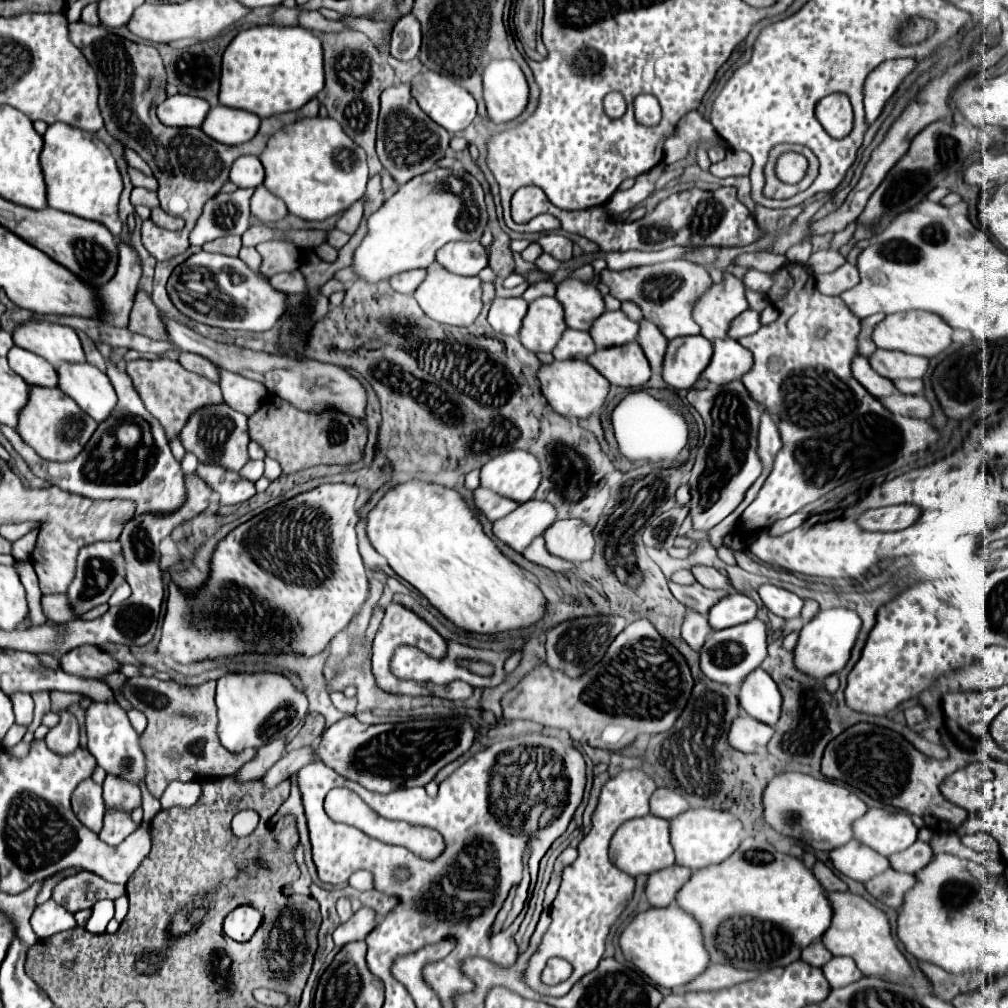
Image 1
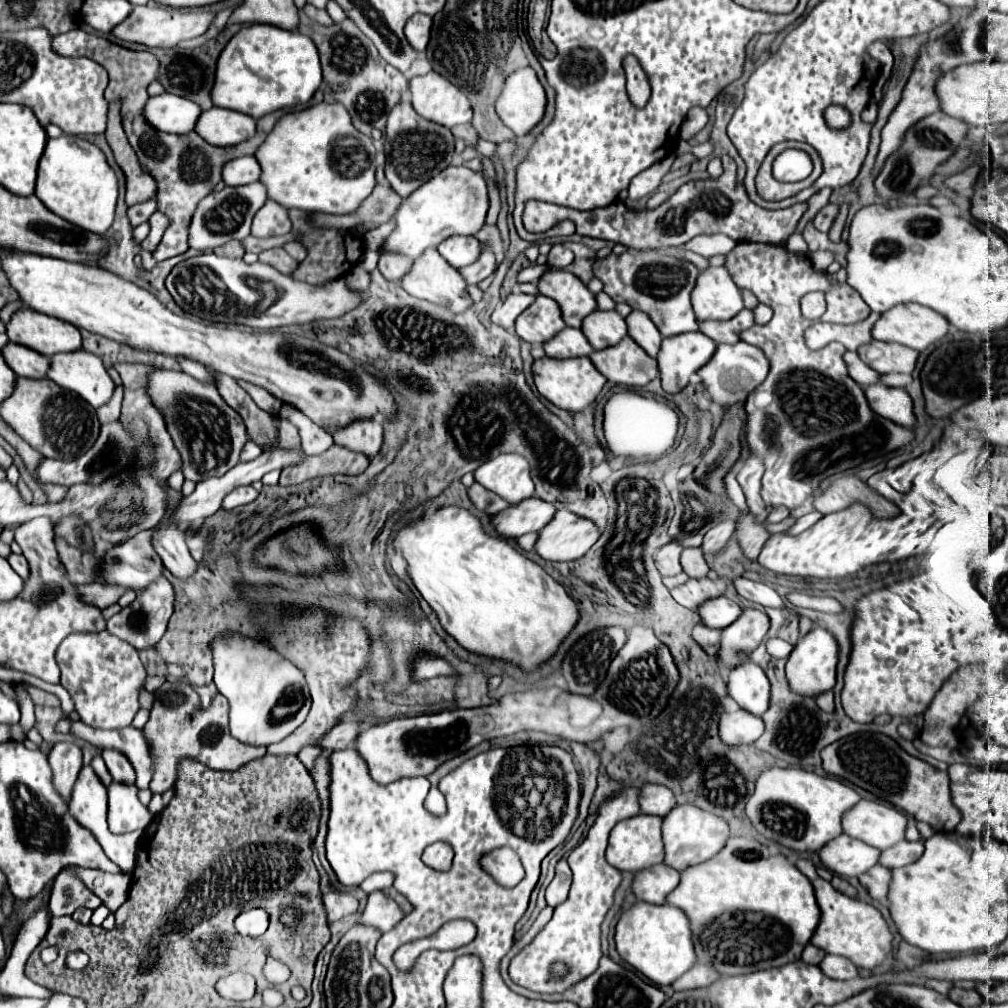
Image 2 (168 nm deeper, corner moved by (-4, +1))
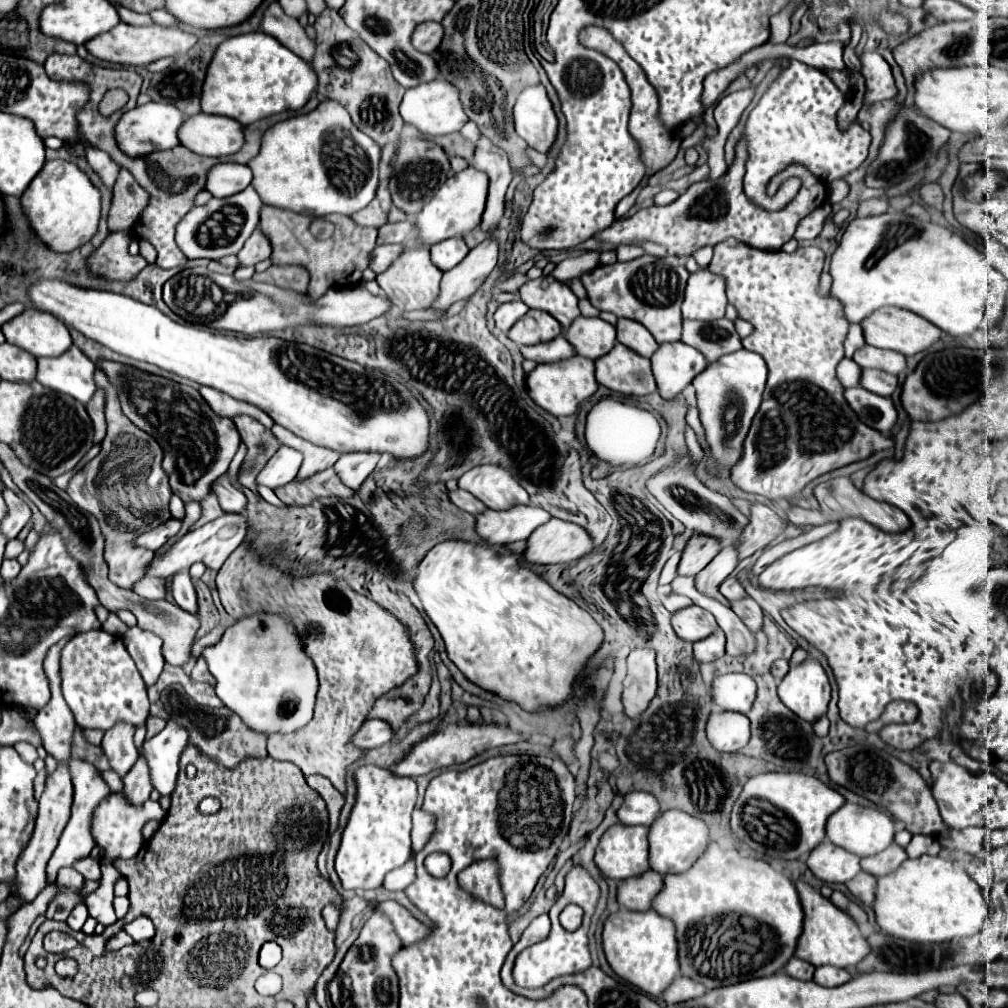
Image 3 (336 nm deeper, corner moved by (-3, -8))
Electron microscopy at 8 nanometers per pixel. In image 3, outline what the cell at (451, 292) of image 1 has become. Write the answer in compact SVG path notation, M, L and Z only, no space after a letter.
M407 247L389 271L377 275L377 283L385 291L387 299L399 311L413 311L413 309L427 309L435 303L435 299L439 297L441 277L443 277L443 271L431 263L427 247Z

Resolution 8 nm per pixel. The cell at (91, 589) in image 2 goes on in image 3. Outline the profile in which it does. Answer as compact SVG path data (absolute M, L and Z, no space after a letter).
M143 577L133 585L133 591L147 599L165 599L165 579Z

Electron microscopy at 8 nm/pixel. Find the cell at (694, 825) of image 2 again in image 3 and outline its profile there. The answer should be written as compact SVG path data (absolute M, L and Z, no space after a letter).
M677 809L665 811L649 827L649 865L653 871L661 875L683 873L705 853L707 845L709 845L709 829L701 819Z

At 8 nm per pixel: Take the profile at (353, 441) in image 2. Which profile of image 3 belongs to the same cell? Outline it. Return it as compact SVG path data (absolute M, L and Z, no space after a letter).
M353 451L353 453L343 453L339 461L335 463L335 471L349 485L353 491L369 477L369 473L377 467L377 461L381 459L381 453L373 451Z

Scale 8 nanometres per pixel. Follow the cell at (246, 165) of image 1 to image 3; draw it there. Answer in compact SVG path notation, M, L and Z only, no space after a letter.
M219 163L209 171L207 179L207 191L211 191L213 197L231 197L239 191L243 191L253 179L253 173L247 165L239 163Z

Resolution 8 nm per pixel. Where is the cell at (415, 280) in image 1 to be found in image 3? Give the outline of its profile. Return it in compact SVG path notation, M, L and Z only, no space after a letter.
M379 245L379 247L375 247L369 267L375 273L387 271L393 265L393 261L403 253L403 249L405 249L405 245Z

